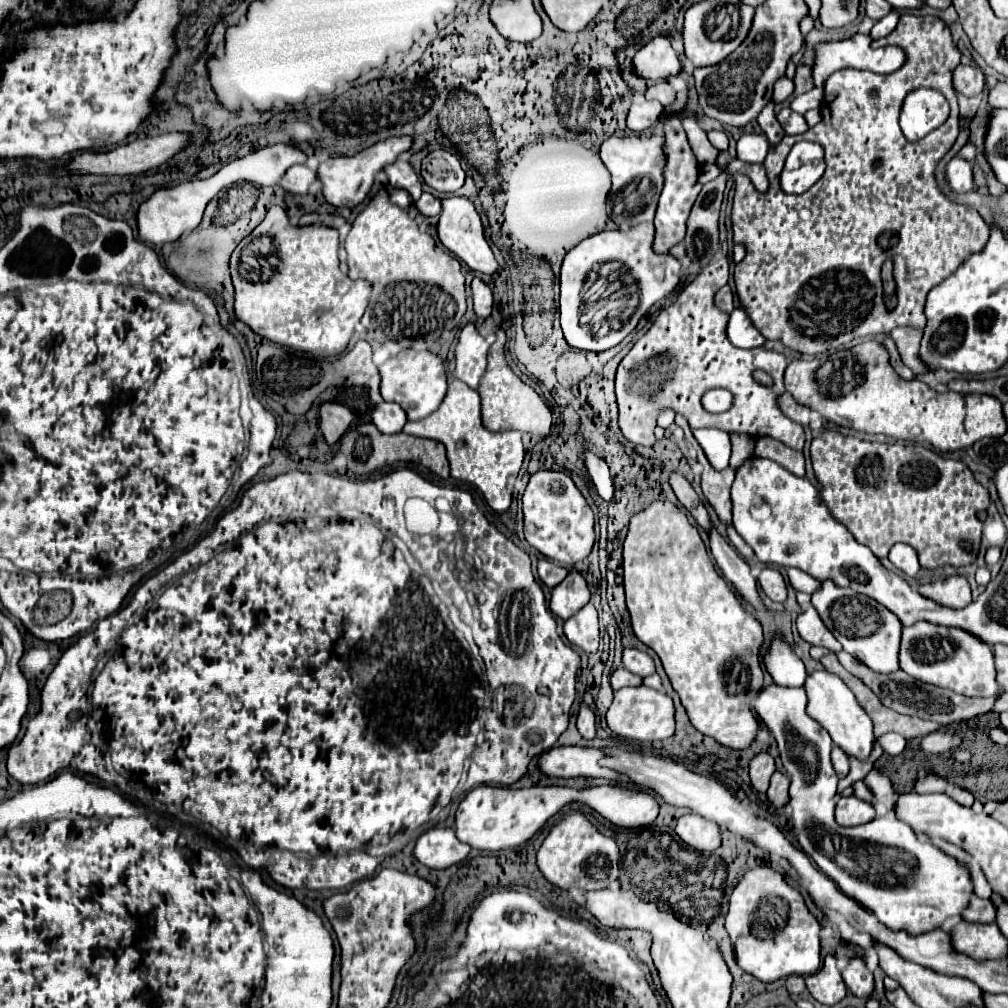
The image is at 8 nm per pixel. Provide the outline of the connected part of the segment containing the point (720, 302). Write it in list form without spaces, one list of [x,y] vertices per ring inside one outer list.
[[[721,289],[717,293],[717,307],[723,311],[723,313],[731,313],[733,311],[733,293],[731,289]]]

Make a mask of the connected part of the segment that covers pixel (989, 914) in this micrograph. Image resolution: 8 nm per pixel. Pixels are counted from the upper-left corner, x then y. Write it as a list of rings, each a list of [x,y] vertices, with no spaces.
[[[973,895],[969,907],[963,911],[961,917],[965,921],[975,921],[975,923],[995,923],[997,909],[991,903],[991,899],[981,899],[981,905],[979,905],[979,897]]]

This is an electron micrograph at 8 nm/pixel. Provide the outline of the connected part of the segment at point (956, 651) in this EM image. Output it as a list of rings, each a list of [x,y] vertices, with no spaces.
[[[917,621],[917,625],[903,629],[899,663],[905,673],[917,681],[933,683],[943,689],[951,689],[971,697],[997,698],[1001,691],[995,681],[995,657],[993,647],[963,629],[939,627],[929,621]]]

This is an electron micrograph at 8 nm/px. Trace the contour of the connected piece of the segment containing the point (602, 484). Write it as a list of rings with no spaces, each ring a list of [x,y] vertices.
[[[585,453],[585,465],[587,465],[591,481],[593,481],[595,489],[597,489],[597,493],[601,495],[601,499],[611,501],[613,493],[615,493],[615,485],[613,485],[613,479],[611,479],[607,463],[603,459],[595,457],[593,453]]]

